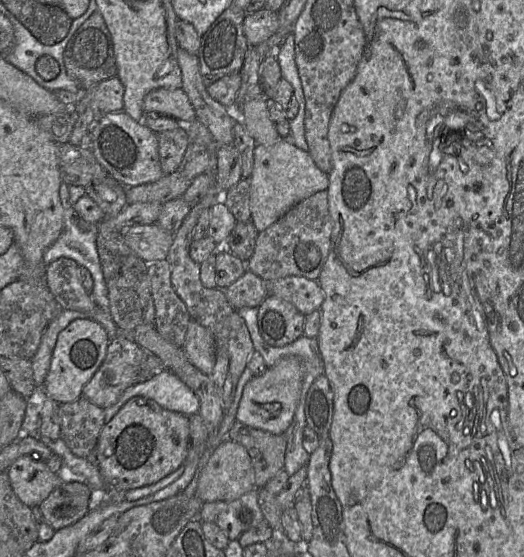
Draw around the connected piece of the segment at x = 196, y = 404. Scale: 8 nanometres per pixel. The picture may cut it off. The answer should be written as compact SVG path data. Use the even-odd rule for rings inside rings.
M163 370L149 380L127 388L114 405L104 410L105 424L117 414L127 401L136 396L153 399L164 409L186 416L199 413L200 410L200 402L195 393L173 372Z

